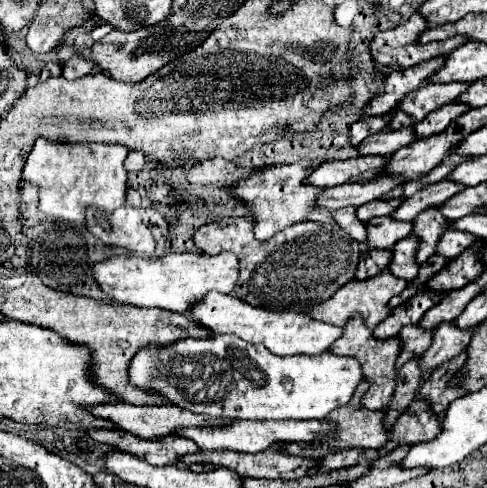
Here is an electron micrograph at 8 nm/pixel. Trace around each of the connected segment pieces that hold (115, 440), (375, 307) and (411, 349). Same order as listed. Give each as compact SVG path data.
M94 428L94 430L86 430L86 432L94 442L114 446L122 452L130 452L132 456L146 460L148 464L154 464L154 466L178 464L180 456L198 452L196 444L192 444L190 440L184 440L180 436L164 436L164 438L146 440L146 438L138 438L130 432L120 432L116 428L100 428L100 430Z
M384 270L384 272L376 274L376 276L372 276L370 280L350 280L350 282L344 284L344 288L340 288L334 296L330 296L328 300L316 304L316 306L308 312L308 316L310 316L312 320L318 320L318 322L328 322L328 324L334 324L334 326L342 326L342 324L352 316L352 312L358 312L358 314L364 318L366 326L374 328L380 320L384 320L384 316L388 316L388 312L390 312L388 300L390 300L392 296L400 294L400 292L406 288L406 284L408 284L408 282L404 282L404 280L400 280L400 278L394 278L388 270Z
M412 326L412 328L402 328L398 334L400 342L402 342L402 350L400 356L396 360L396 370L400 366L404 366L408 360L418 358L422 352L428 350L430 340L432 340L432 330L424 330L420 326Z

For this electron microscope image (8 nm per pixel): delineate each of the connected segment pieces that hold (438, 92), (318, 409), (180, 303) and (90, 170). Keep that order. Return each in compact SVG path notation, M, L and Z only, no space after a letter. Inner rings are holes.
M428 82L428 84L420 86L418 90L410 92L408 96L404 96L404 100L398 102L396 112L388 124L388 130L408 128L408 126L420 122L424 116L428 116L428 112L456 100L456 96L460 96L460 92L464 92L464 88L468 88L468 84L464 84L464 82L452 82L452 84Z
M212 334L206 338L178 338L166 346L146 346L134 354L128 366L130 384L160 394L170 404L194 414L230 420L322 420L328 412L348 404L352 392L362 380L360 364L352 358L342 358L332 352L316 356L276 356L264 344L248 344L232 334Z
M220 252L216 256L206 254L164 254L160 258L138 256L112 256L96 262L92 274L100 290L120 302L140 308L164 308L170 312L186 312L192 302L200 300L208 290L230 294L238 280L238 260L232 252Z
M40 136L34 142L34 148L24 164L22 176L40 188L40 210L52 214L56 218L72 220L84 224L84 208L96 206L98 212L112 212L120 208L126 200L126 168L124 160L128 156L128 148L120 144L98 144L98 142L66 142L66 140L50 140Z

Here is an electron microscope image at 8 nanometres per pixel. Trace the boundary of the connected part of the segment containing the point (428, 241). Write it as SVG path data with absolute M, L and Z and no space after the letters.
M428 208L428 210L420 212L412 220L412 224L414 224L412 234L418 238L416 262L424 264L424 260L428 260L428 256L434 254L442 232L446 232L448 220L444 220L444 216L440 216L440 212L436 208Z

